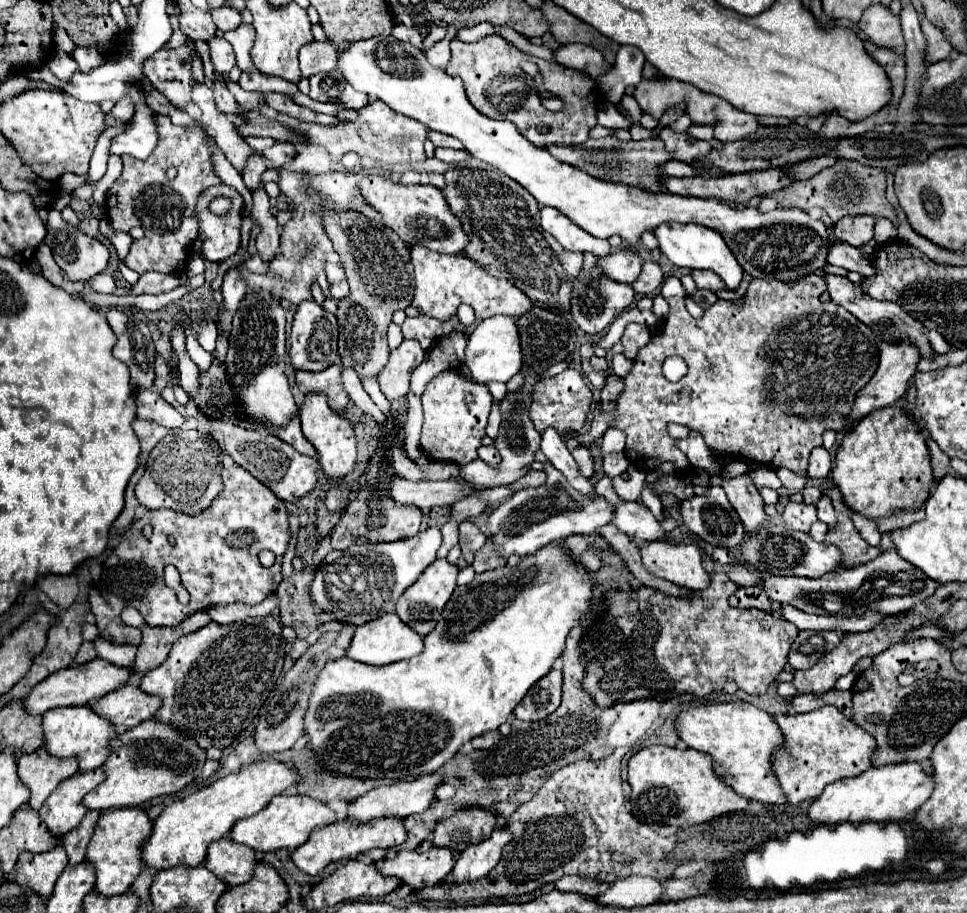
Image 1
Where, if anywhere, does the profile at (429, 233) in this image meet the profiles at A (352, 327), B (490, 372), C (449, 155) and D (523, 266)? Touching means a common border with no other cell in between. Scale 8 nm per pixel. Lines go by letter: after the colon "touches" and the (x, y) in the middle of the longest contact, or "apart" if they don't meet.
A: touches (397, 233)
B: apart
C: apart
D: touches (457, 219)

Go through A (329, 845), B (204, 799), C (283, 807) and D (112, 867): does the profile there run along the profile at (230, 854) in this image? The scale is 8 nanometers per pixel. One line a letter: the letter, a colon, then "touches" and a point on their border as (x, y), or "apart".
A: apart
B: touches (210, 843)
C: touches (243, 844)
D: apart

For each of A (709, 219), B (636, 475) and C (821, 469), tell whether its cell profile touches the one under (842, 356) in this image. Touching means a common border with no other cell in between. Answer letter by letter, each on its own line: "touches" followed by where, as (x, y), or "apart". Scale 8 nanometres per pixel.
A: touches (769, 279)
B: touches (638, 467)
C: touches (809, 459)

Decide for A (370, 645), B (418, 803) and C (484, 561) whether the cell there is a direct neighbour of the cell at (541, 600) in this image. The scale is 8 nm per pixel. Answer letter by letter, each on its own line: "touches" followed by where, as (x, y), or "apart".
A: touches (391, 662)
B: touches (415, 777)
C: touches (491, 569)

